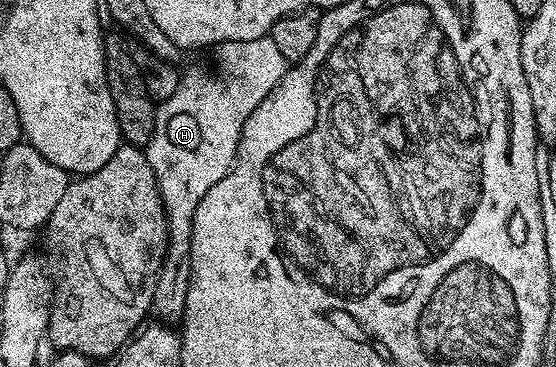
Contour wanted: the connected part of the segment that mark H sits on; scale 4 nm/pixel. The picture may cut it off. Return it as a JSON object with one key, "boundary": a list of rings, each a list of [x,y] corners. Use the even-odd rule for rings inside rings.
{"boundary":[[[261,36],[260,38],[252,38],[248,42],[240,42],[239,40],[233,40],[226,46],[226,52],[228,52],[228,60],[222,56],[218,60],[218,69],[215,70],[212,76],[209,76],[206,72],[190,72],[179,79],[176,86],[176,94],[172,94],[172,98],[161,101],[157,105],[154,114],[154,133],[149,142],[144,146],[144,151],[148,162],[152,166],[154,171],[154,177],[158,183],[158,189],[160,190],[160,198],[162,199],[162,205],[166,211],[166,225],[168,226],[168,242],[166,243],[166,253],[162,259],[162,269],[158,275],[158,281],[156,282],[156,290],[154,291],[154,297],[150,303],[153,315],[161,323],[167,326],[174,326],[179,323],[182,311],[186,305],[186,295],[188,294],[188,282],[190,281],[190,247],[192,246],[192,218],[196,214],[196,206],[200,206],[200,198],[204,198],[204,194],[208,194],[208,190],[212,190],[212,186],[216,186],[216,182],[220,182],[220,178],[224,178],[224,174],[230,172],[230,168],[234,164],[234,159],[238,156],[238,139],[242,133],[242,127],[244,122],[248,122],[248,114],[252,114],[252,110],[256,110],[256,106],[260,106],[260,102],[264,102],[264,98],[268,98],[268,94],[272,94],[272,90],[277,84],[282,81],[284,74],[286,73],[288,62],[284,58],[284,54],[280,54],[280,49],[276,47],[276,42],[272,42],[269,36]]]}

